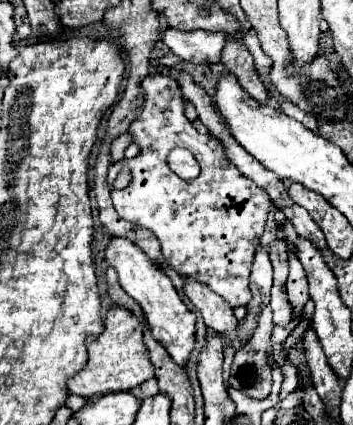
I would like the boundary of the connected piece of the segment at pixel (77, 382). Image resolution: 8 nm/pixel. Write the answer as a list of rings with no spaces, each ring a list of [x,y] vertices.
[[[114,305],[106,313],[106,327],[98,337],[88,337],[88,363],[68,379],[68,389],[74,395],[92,397],[102,391],[130,391],[154,377],[154,369],[144,345],[144,325],[126,307]]]

